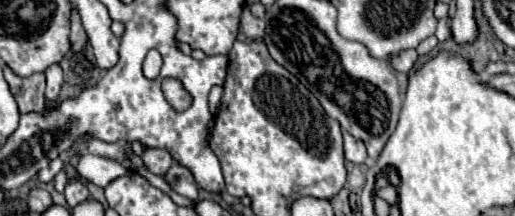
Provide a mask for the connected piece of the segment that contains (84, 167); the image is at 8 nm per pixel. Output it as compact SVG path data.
M92 153L80 155L76 171L84 181L90 181L90 183L94 183L98 187L106 187L116 177L128 173L128 169L124 169L118 161L98 157L98 155L92 155Z

